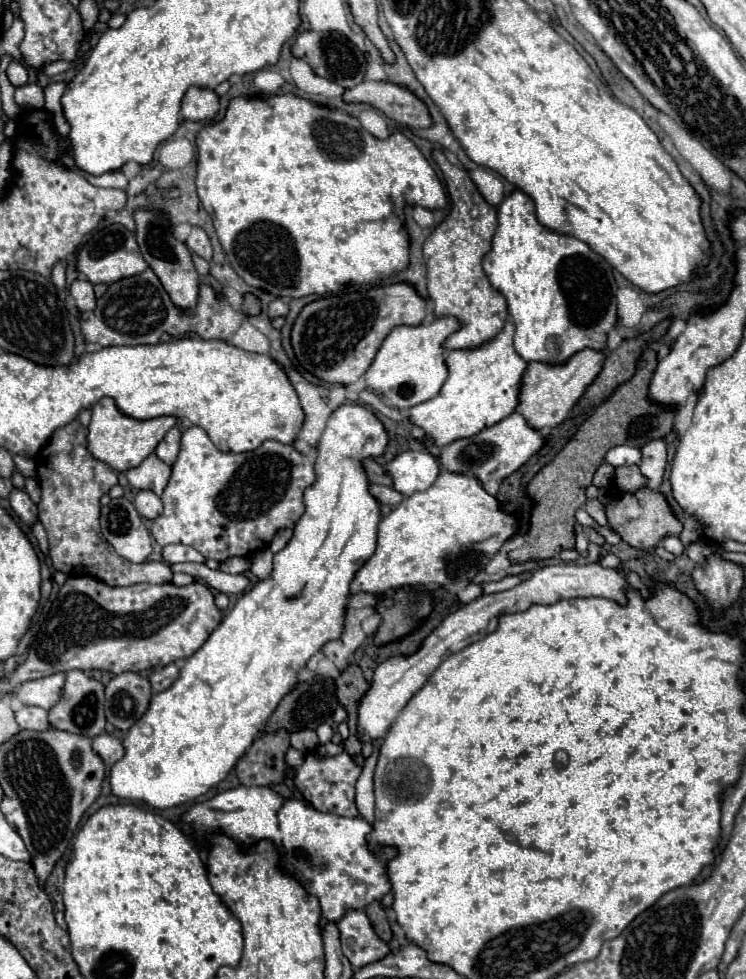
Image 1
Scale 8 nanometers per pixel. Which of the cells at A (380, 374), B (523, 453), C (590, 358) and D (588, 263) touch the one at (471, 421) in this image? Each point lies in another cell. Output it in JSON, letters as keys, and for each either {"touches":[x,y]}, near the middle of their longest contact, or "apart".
{"A":{"touches":[441,386]},"B":{"touches":[479,432]},"C":{"touches":[519,387]},"D":{"touches":[513,344]}}

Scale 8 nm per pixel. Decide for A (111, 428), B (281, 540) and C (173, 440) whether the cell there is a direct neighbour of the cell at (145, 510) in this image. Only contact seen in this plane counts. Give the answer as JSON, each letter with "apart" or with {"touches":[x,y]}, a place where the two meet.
{"A":"apart","B":"apart","C":"apart"}

